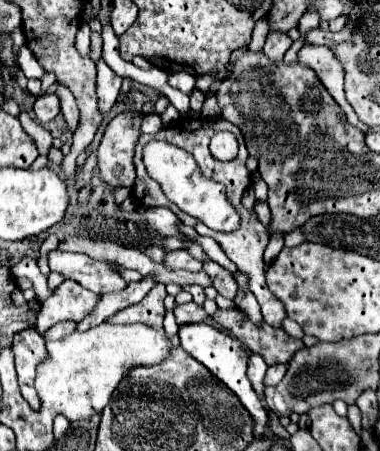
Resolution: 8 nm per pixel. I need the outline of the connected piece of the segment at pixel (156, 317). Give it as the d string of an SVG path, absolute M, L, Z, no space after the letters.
M159 283L149 291L149 295L145 295L143 301L117 311L113 317L105 319L105 323L113 323L113 325L143 323L151 329L161 329L165 315L165 305L163 305L165 297L167 297L166 286Z

